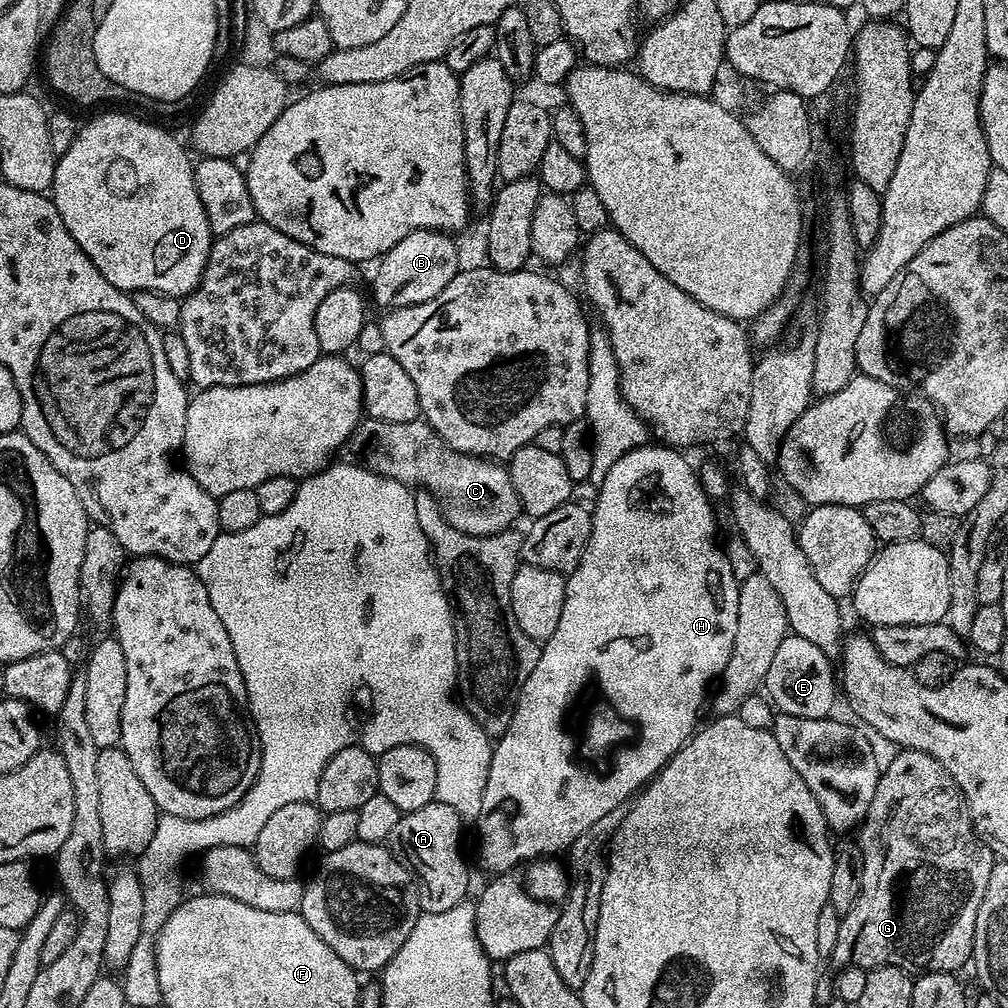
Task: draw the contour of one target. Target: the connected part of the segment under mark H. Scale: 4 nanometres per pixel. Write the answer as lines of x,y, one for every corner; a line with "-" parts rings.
649,442
643,448
622,454
622,458
610,466
606,478
598,486
597,492
600,493
596,496
596,508
591,509
590,542
586,542
582,562
578,562
575,570
566,577
566,602
562,602
562,618
558,618
558,627
552,637
543,641
538,666
530,670
530,678
526,678
522,686
510,726
506,726
492,749
490,774
486,778
486,790
482,790
482,810
474,818
476,840
480,843
480,860
489,868
489,873
508,872
533,860
567,853
578,834
594,826
598,818
610,814
610,810
627,805
697,731
696,719
700,711
706,708
710,689
723,672
730,658
730,650
734,650
740,586
734,578
734,570
730,570
730,562
724,557
721,541
716,541
716,512
712,509
714,500
700,484
697,469
692,469
684,456
687,455
683,451
671,446
657,446

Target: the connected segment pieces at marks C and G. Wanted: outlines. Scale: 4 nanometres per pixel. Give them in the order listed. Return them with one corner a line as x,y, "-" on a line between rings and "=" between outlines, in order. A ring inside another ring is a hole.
423,418
397,424
361,419
360,425
352,431
350,438
346,438
342,449
342,460
345,464
357,464
359,468
377,472
380,476
389,476
392,480
407,484
413,490
429,492
438,502
446,522
466,534
489,536
495,532
506,532
515,525
512,523
522,516
520,499
514,490
514,482
503,463
483,456
456,452
455,449
447,447
444,439
=
900,750
897,753
889,764
883,765
874,802
870,802
870,810
858,828
864,859
861,893
850,910
840,917
838,943
830,960
841,969
891,966
909,974
956,974
972,958
974,922
978,918
978,906
982,906
982,894
986,894
990,882
994,857
990,846
976,833
960,787
947,770
925,752

